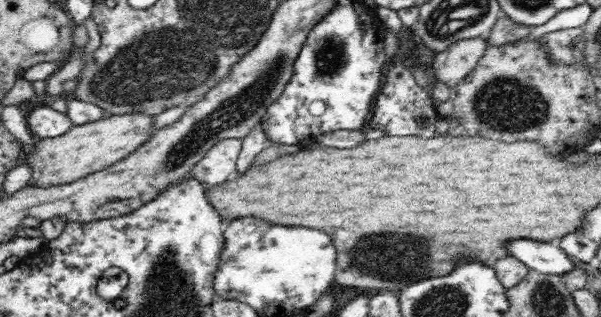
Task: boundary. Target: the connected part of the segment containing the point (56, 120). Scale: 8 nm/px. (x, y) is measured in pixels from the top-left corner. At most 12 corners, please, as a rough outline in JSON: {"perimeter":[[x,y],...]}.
{"perimeter":[[47,105],[25,117],[35,139],[55,138],[73,127],[66,113]]}

